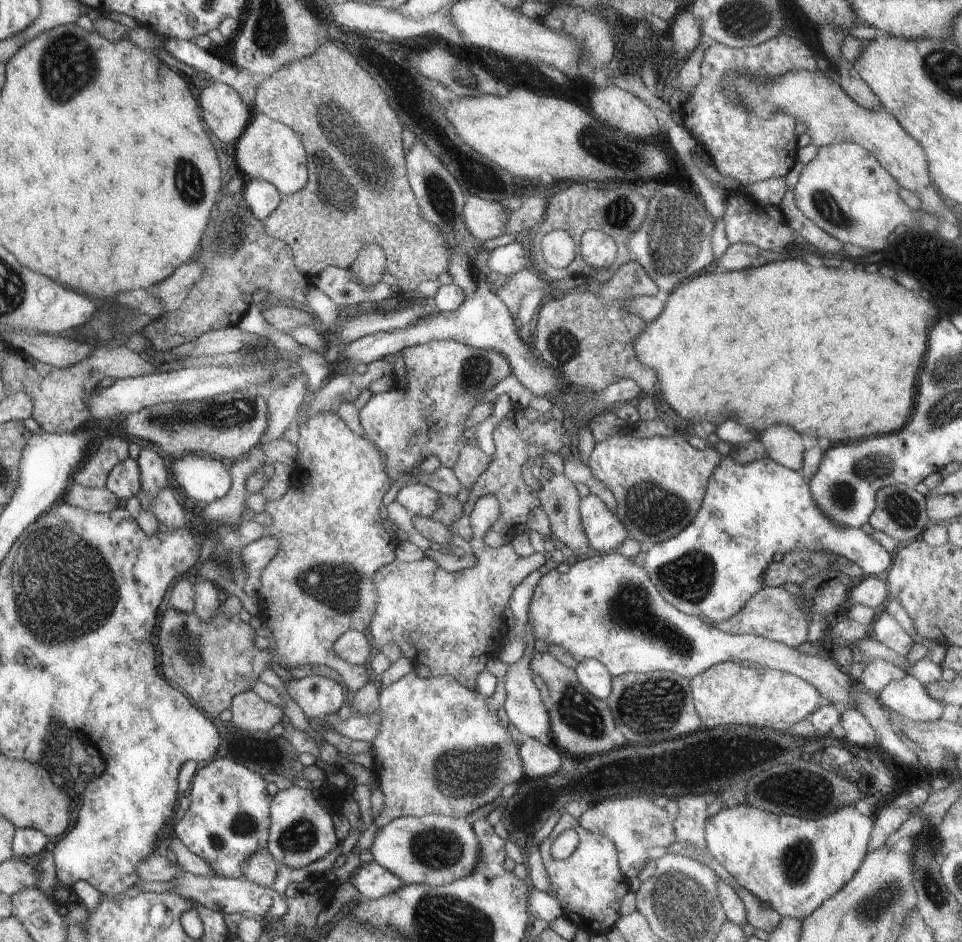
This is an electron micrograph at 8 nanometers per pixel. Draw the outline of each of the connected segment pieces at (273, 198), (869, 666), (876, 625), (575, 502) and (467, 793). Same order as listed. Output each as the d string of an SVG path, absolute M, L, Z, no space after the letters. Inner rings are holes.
M246 180L241 192L242 200L258 220L264 222L281 204L281 192L268 181Z
M884 659L866 660L859 680L862 690L877 695L889 682L902 680L907 671Z
M886 608L878 610L873 622L874 638L888 645L894 652L905 656L915 644L910 634L892 617Z
M545 474L543 488L539 491L541 507L548 515L551 524L551 534L554 534L562 544L569 547L571 554L578 558L588 558L593 553L581 521L581 498L576 484L563 474Z
M414 670L395 681L390 686L383 687L381 692L381 719L379 722L378 734L371 740L371 750L375 760L375 770L377 786L384 794L384 807L373 818L373 822L379 827L392 823L398 817L420 817L424 815L446 815L456 817L457 819L469 818L474 810L478 810L481 806L488 804L500 797L500 792L506 784L513 784L520 780L520 776L524 776L525 768L522 768L520 774L520 758L518 758L518 746L512 740L512 734L508 732L508 728L498 720L494 709L489 707L487 703L488 697L481 695L476 689L471 689L462 684L458 679L451 676L438 675L428 678L420 678Z

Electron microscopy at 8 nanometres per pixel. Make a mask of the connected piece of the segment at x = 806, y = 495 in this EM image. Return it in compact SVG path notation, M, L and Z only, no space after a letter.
M728 454L721 455L718 466L712 472L694 520L675 537L652 545L643 566L672 606L714 624L736 616L757 592L766 587L764 571L782 554L821 550L846 557L859 564L864 573L881 577L894 557L894 553L887 551L860 527L847 527L824 512L814 500L809 482L798 471L778 464L769 456L740 464Z

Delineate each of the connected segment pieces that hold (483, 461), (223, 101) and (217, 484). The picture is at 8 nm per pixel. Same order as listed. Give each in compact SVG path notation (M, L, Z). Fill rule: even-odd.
M470 443L462 450L457 466L452 470L459 478L460 484L466 490L471 490L481 474L488 468L490 461L490 454Z
M211 83L201 89L199 100L206 128L224 144L234 143L253 117L241 96L222 83Z
M188 453L178 456L169 468L172 481L177 486L182 486L186 494L194 500L198 500L200 505L205 506L213 503L215 500L226 496L230 490L230 473L226 466L220 462L220 459L214 456L208 456L202 453Z

